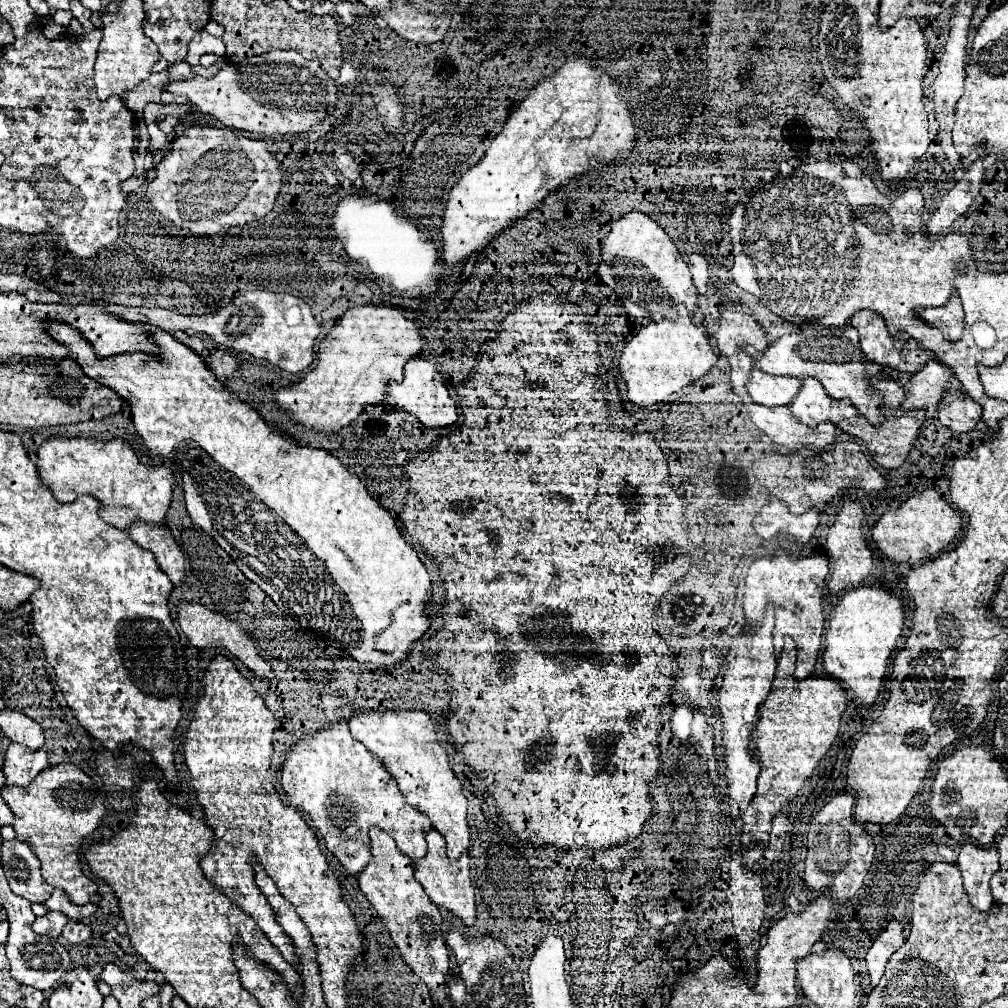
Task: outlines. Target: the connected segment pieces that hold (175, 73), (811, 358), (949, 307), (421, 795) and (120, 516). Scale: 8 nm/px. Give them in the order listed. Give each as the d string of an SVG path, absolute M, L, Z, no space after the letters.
M176 62L170 66L170 78L168 80L186 80L192 78L194 74L190 72L190 64L188 62Z
M814 326L806 328L800 334L786 334L778 338L764 354L758 354L752 346L746 348L746 352L756 360L754 366L776 376L796 376L796 378L818 378L822 386L826 388L828 396L834 396L836 400L850 398L850 402L870 420L870 424L878 426L882 422L882 414L878 412L878 406L882 404L882 396L878 396L870 388L870 376L864 366L864 354L860 350L858 332L850 328L830 330L826 326Z
M956 296L946 306L926 308L926 310L918 312L918 316L922 320L926 320L928 324L940 328L946 340L958 340L962 336L964 312L962 312L962 304L960 304L960 300Z
M422 710L400 712L362 712L348 720L350 732L360 740L374 756L382 760L390 776L398 782L398 788L406 796L406 802L426 812L436 830L444 836L450 860L458 860L470 846L470 832L466 822L468 800L462 792L462 784L448 764L446 750L436 740L432 718Z
M50 438L38 448L38 474L62 503L74 502L82 494L100 500L102 520L120 530L128 530L138 520L164 524L176 488L176 478L170 468L144 466L122 440L92 442L82 438Z

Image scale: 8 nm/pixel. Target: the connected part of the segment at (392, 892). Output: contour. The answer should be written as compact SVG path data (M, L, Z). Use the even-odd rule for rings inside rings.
M370 828L372 860L358 876L360 890L368 902L376 908L384 926L388 928L394 944L404 956L406 964L420 976L420 980L430 988L432 996L442 994L446 988L446 976L450 970L448 946L442 932L440 910L430 902L424 888L414 880L414 866L394 844L394 840L380 828Z

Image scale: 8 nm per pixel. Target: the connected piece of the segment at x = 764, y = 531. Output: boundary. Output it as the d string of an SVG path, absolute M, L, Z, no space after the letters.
M782 500L770 502L754 520L754 528L762 538L778 538L778 536L794 536L798 542L808 542L816 530L816 518L822 512L812 508L802 516L794 516Z

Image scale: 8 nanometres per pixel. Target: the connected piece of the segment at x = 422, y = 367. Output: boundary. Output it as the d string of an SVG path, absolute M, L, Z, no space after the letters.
M412 358L404 368L404 380L400 383L389 384L387 392L392 396L394 406L410 412L428 428L452 426L456 420L456 404L450 398L450 392L442 374L436 370L434 364L430 364L424 358Z

